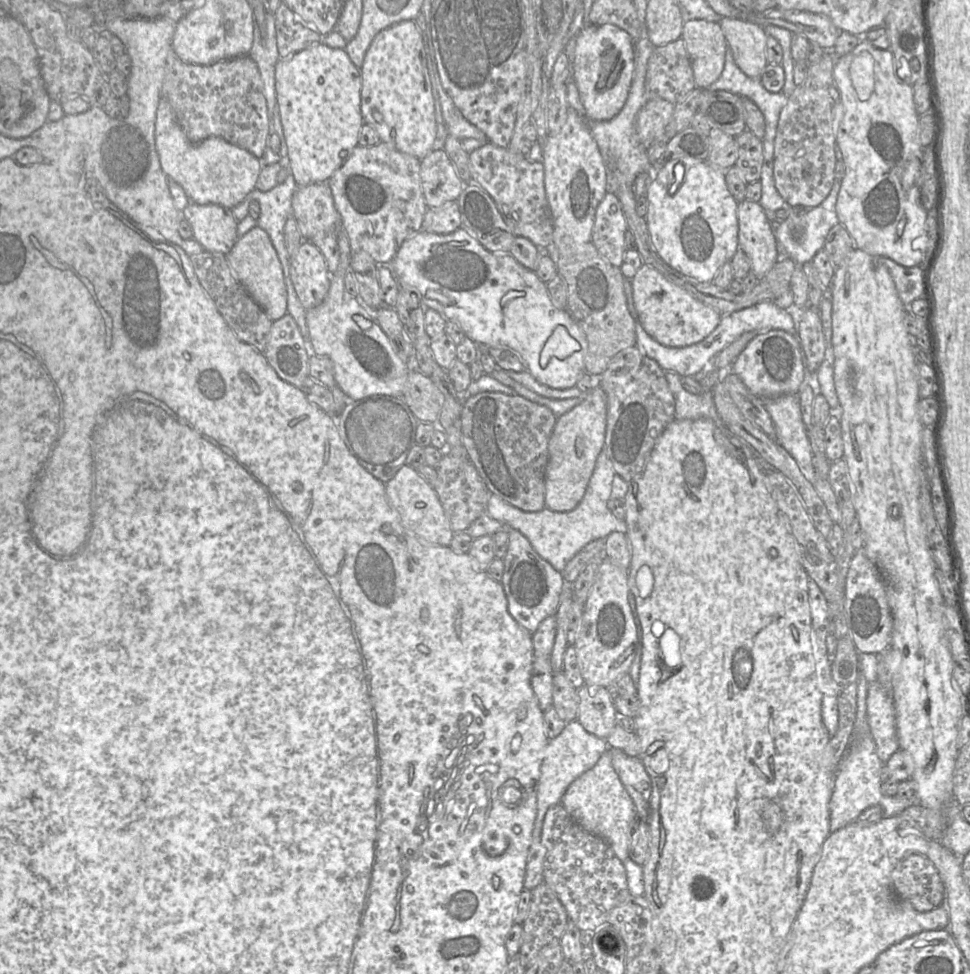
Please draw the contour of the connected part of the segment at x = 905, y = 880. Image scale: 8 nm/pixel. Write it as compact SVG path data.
M910 854L891 872L894 894L919 912L928 912L945 902L945 887L934 864L925 856Z

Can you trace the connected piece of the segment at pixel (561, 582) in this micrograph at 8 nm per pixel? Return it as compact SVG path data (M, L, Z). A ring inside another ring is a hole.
M507 528L507 531L509 546L503 558L505 569L501 585L507 598L509 614L521 627L533 634L545 618L556 615L566 582L562 573L543 559L522 533L513 528Z

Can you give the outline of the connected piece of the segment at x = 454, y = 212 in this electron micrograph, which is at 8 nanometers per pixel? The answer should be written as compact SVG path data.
M456 201L440 207L428 208L422 222L422 231L435 234L450 234L461 228L461 214Z

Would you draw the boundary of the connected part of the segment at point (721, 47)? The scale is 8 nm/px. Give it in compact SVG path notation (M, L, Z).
M690 20L683 24L684 41L697 88L706 89L721 75L729 50L718 22Z

